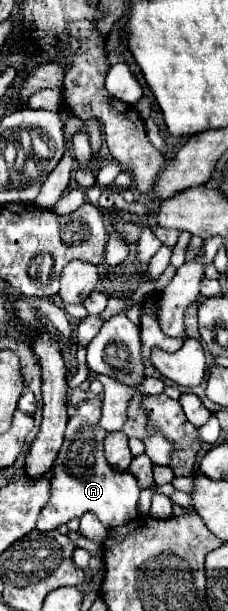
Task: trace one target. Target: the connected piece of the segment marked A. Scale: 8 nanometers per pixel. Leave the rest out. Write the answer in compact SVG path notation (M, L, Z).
M101 400L81 402L67 424L65 442L55 460L55 472L51 480L49 504L41 510L37 530L55 530L59 524L67 524L71 518L81 518L85 512L95 512L105 528L115 528L131 522L139 516L139 484L129 472L117 472L103 456L103 432L97 422L101 416Z

